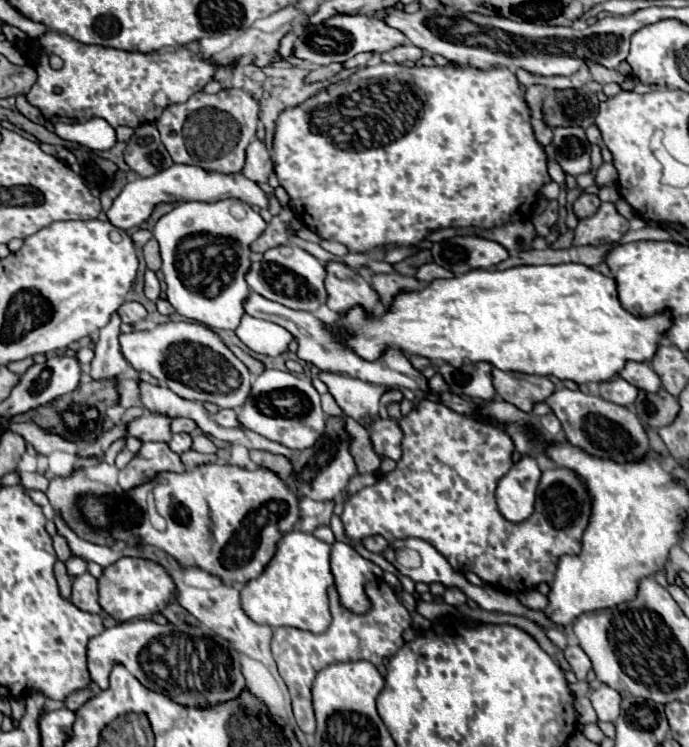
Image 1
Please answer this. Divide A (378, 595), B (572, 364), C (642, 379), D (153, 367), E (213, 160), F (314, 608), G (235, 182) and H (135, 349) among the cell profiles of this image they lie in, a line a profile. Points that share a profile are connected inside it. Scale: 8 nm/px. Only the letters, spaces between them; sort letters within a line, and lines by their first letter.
A
B
C
D H
E
F
G

